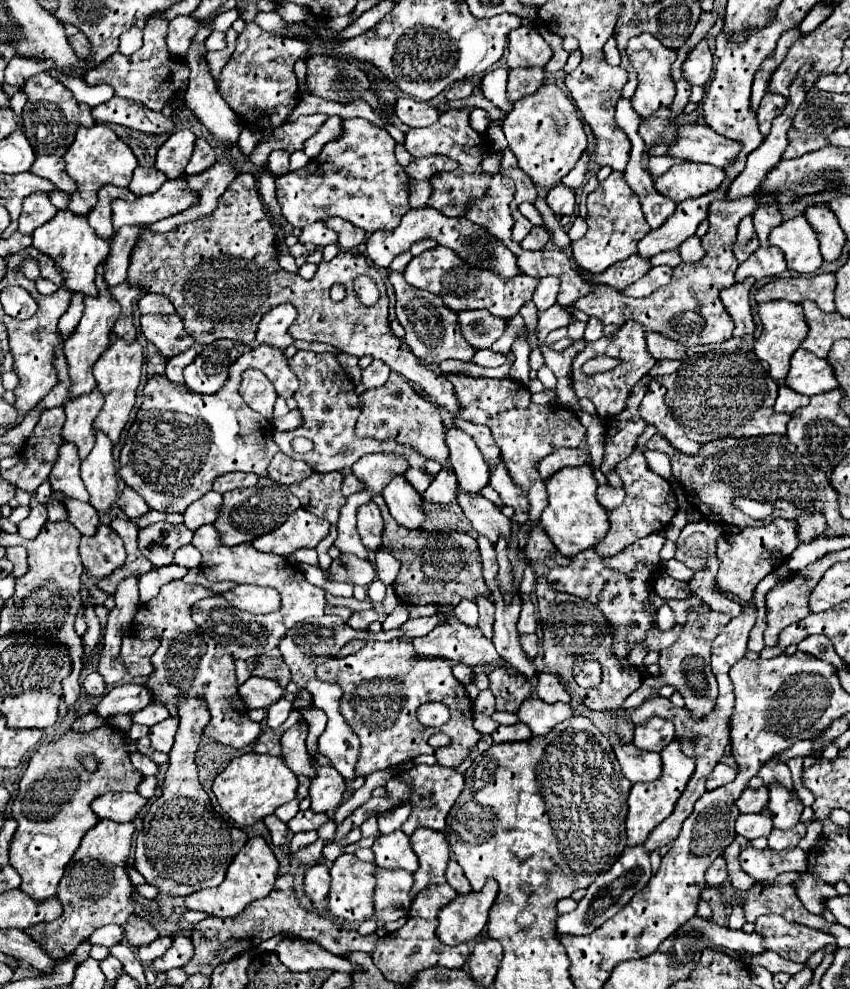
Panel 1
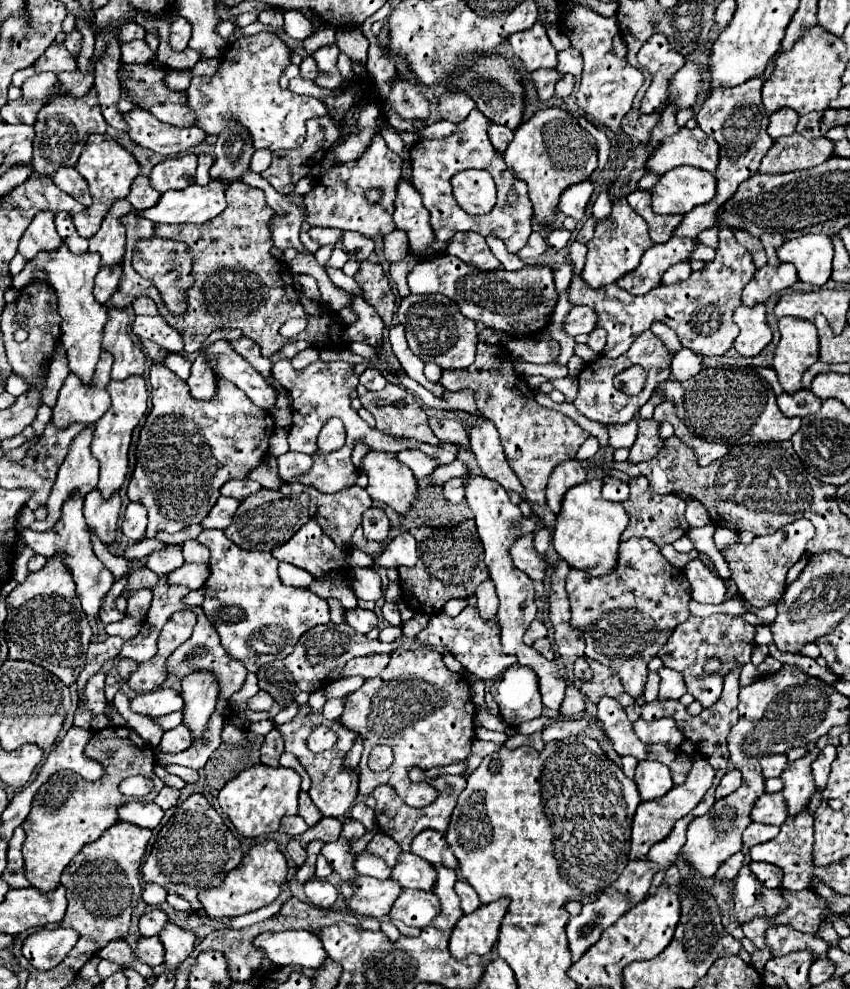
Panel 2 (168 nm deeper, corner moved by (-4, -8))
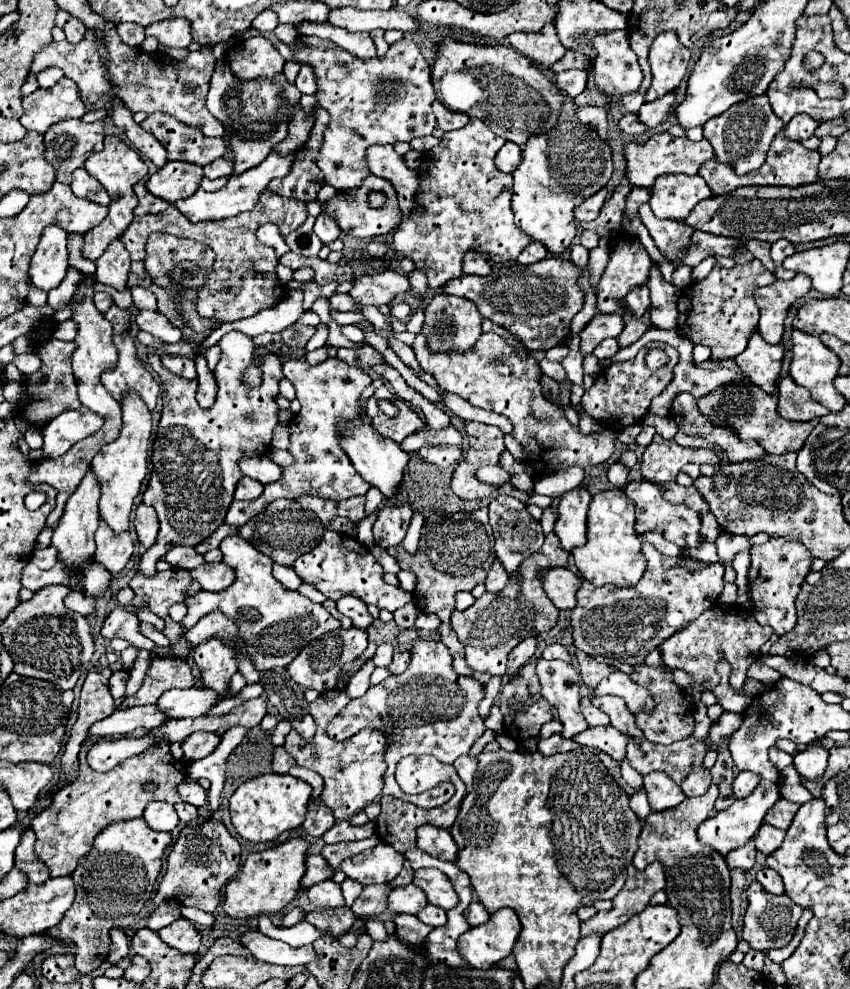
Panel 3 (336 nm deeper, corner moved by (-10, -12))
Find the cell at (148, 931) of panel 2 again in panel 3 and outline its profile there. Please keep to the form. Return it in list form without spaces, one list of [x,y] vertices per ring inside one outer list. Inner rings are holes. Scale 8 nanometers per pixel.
[[[165,901],[161,903],[147,919],[147,927],[153,931],[159,931],[161,927],[171,925],[173,921],[177,921],[181,917],[181,905],[175,901]]]

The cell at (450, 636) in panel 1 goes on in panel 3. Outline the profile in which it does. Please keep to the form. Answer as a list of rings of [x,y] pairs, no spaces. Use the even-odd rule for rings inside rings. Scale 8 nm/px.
[[[549,533],[545,537],[543,549],[527,557],[517,569],[517,573],[509,575],[509,583],[503,587],[501,593],[483,593],[483,597],[475,599],[475,603],[469,609],[453,611],[451,627],[457,633],[459,641],[465,645],[465,657],[471,669],[503,677],[507,669],[507,655],[513,647],[517,647],[523,639],[547,633],[557,625],[559,609],[543,591],[541,571],[567,565],[569,565],[569,553],[561,551],[557,535]]]

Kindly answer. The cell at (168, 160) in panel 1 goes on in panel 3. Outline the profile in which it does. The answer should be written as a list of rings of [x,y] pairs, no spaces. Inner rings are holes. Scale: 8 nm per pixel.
[[[169,161],[147,181],[147,191],[155,197],[163,197],[169,203],[175,203],[183,197],[189,197],[197,191],[203,179],[203,169],[185,161]]]

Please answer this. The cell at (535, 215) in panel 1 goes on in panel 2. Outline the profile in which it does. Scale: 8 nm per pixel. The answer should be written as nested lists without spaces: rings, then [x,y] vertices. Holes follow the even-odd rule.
[[[547,227],[547,243],[553,247],[553,249],[563,249],[567,245],[567,241],[571,239],[571,233],[563,227]]]

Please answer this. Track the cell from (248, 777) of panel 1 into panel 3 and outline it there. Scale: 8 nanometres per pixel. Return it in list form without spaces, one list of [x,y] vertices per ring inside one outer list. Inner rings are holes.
[[[267,773],[255,777],[251,781],[245,781],[229,799],[233,827],[243,839],[253,843],[275,841],[281,833],[303,825],[309,797],[311,797],[311,785],[291,775]]]

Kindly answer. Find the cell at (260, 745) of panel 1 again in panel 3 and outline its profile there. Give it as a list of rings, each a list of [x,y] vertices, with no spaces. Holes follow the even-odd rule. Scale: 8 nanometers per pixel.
[[[275,747],[275,755],[273,755],[273,771],[275,771],[275,773],[287,773],[293,765],[295,765],[293,757],[291,757],[289,753],[285,753],[283,747]]]

